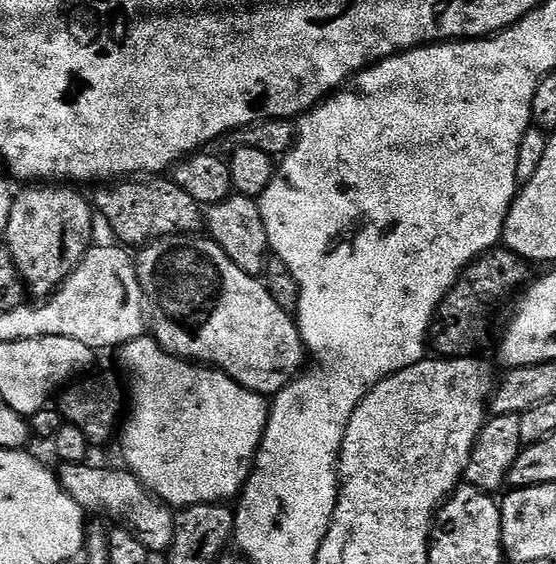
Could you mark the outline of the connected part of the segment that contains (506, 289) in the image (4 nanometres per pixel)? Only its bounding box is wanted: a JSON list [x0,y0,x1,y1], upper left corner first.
[431,249,530,359]

